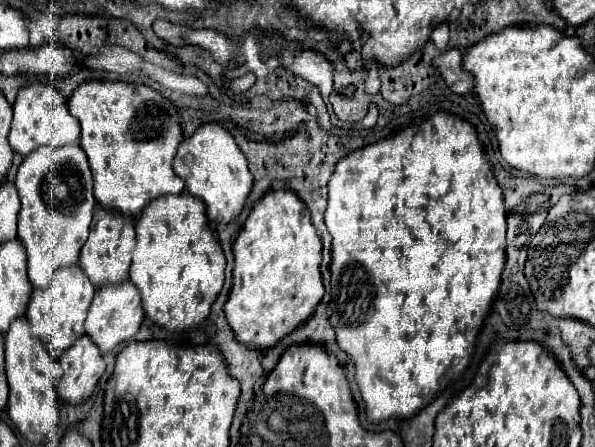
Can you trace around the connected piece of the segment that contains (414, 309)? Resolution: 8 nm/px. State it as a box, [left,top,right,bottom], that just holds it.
[324,112,506,422]

